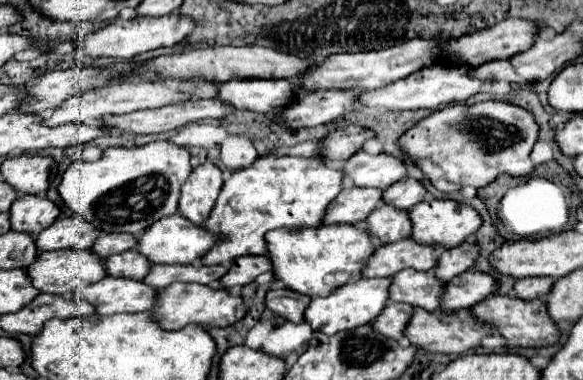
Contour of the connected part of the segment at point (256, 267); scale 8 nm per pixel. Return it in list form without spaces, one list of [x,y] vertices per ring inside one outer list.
[[[238,257],[232,261],[232,267],[228,269],[228,273],[220,279],[224,289],[232,289],[232,287],[244,287],[252,281],[256,281],[258,275],[270,271],[272,265],[268,261],[268,257]]]

